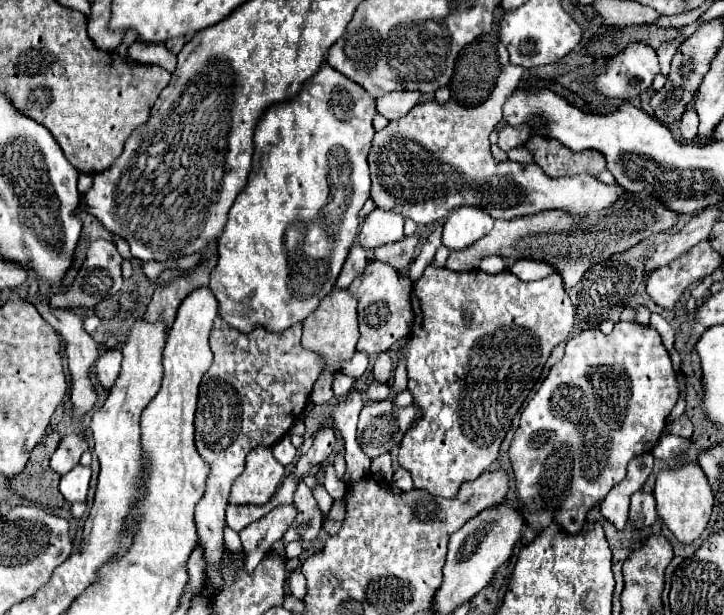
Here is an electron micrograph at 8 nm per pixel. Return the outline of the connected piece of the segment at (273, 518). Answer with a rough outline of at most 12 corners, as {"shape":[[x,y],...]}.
{"shape":[[291,503],[275,507],[239,531],[243,569],[251,573],[261,557],[293,523]]}

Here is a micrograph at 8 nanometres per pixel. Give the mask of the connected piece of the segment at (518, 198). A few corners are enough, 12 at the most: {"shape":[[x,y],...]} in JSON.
{"shape":[[527,69],[489,99],[417,103],[375,133],[377,207],[433,225],[600,212],[623,189],[495,161],[489,135]]}

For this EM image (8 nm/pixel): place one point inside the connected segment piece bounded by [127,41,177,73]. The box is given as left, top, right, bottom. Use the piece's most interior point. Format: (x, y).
(157, 54)

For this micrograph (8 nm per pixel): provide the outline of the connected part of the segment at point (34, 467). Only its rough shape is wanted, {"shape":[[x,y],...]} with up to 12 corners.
{"shape":[[61,435],[33,447],[25,469],[7,479],[11,493],[49,509],[65,503],[49,459]]}

